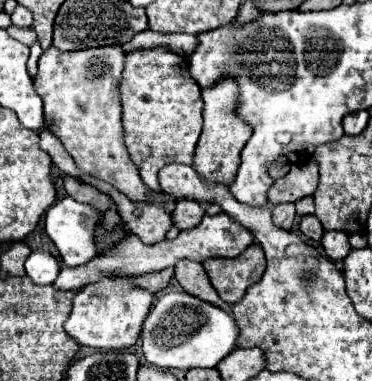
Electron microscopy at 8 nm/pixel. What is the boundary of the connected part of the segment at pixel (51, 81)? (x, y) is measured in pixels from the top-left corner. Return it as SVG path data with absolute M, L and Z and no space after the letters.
M51 46L45 50L39 58L39 74L35 78L35 90L43 98L45 106L45 128L61 140L65 150L83 172L109 182L131 202L151 202L165 206L169 196L153 192L143 184L137 166L131 162L123 142L119 100L123 64L125 54L121 46L103 46L75 52L61 52Z

